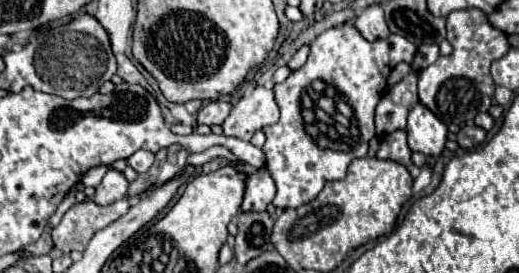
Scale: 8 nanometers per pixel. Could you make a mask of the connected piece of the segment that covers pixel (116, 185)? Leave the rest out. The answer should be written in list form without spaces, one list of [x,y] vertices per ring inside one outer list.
[[[109,171],[103,181],[97,185],[93,203],[97,205],[111,205],[113,201],[119,201],[121,197],[127,195],[127,179],[121,171]]]

